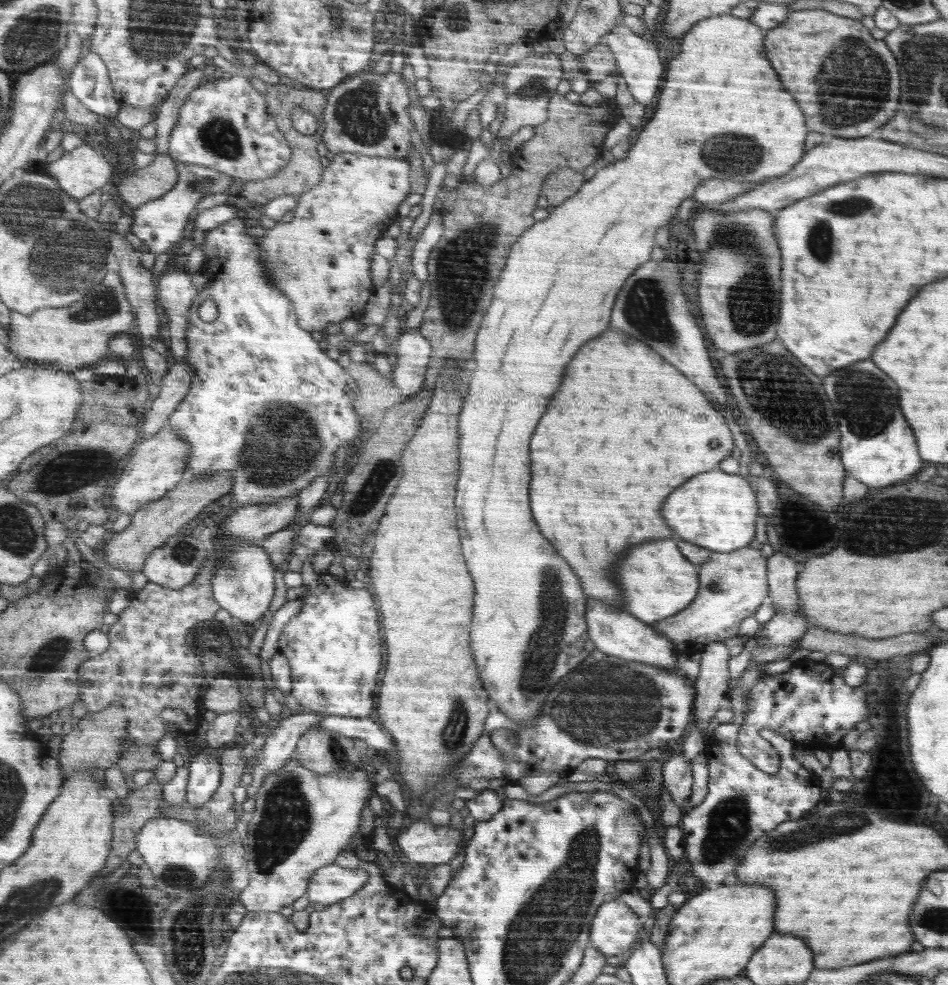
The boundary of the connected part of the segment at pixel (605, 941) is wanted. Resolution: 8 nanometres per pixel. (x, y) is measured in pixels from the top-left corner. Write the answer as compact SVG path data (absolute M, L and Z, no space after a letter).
M620 899L603 904L591 924L591 941L602 954L615 956L631 950L643 933L644 919Z

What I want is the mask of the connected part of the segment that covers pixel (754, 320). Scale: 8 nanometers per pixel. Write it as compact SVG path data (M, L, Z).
M706 208L693 221L702 258L700 312L712 344L726 354L758 348L776 338L780 310L780 249L770 232L770 216L760 208L722 214Z

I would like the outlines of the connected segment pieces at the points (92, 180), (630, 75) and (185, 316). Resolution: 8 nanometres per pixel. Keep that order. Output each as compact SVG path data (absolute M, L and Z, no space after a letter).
M85 142L47 168L48 174L55 176L64 191L78 201L111 182L114 170L114 159L110 155Z
M620 22L614 28L602 37L601 44L608 45L608 49L612 51L614 59L616 59L619 74L624 78L630 90L630 94L638 103L647 105L654 100L656 92L660 90L660 78L664 72L662 60L658 56L658 50L654 46L654 40L647 37L642 40L640 35L632 34L628 28L620 26Z
M164 272L161 278L161 298L171 321L168 334L170 348L174 362L180 363L191 354L188 341L191 309L204 289L197 288L194 274L188 272Z

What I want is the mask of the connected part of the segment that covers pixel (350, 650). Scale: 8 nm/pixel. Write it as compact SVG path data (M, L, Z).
M331 575L318 576L318 585L306 587L300 612L296 614L280 632L277 652L282 652L290 664L291 695L307 711L334 714L354 718L368 717L374 710L374 692L380 672L380 650L382 638L378 628L378 610L370 594L371 588L364 590L344 590L348 588L338 577Z

